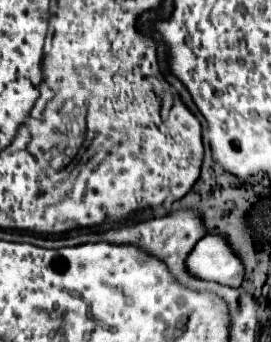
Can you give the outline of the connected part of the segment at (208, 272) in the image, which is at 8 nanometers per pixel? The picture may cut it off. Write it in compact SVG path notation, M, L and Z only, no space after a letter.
M208 234L196 244L196 250L188 256L188 272L226 286L240 286L244 280L240 256L220 234Z

